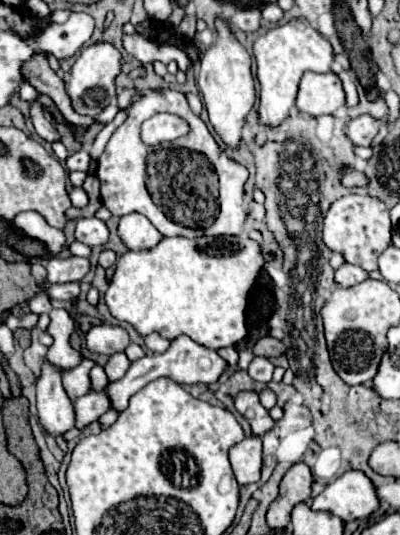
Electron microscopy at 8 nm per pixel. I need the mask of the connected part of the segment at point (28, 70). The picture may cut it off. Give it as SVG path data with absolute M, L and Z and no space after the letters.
M37 53L37 57L31 57L25 65L21 65L21 73L23 73L25 81L31 83L31 87L35 87L41 95L47 95L53 99L53 103L59 107L59 111L63 113L63 117L69 123L73 123L77 127L89 127L95 123L93 117L85 117L85 115L79 115L73 111L71 99L65 91L65 83L49 67L47 57L41 57L41 53Z

